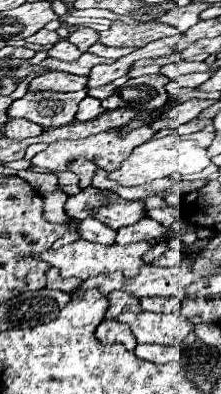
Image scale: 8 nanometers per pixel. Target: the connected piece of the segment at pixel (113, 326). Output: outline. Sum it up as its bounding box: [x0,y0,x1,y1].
[95,321,137,351]

